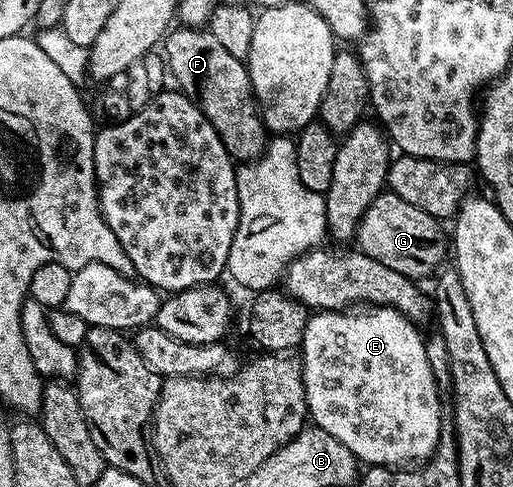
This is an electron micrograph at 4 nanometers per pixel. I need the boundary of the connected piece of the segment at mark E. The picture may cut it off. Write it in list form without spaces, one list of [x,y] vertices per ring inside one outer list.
[[[371,306],[359,310],[359,315],[354,311],[357,310],[319,310],[307,318],[300,358],[309,418],[313,426],[348,445],[354,458],[363,464],[397,468],[421,464],[433,455],[444,430],[443,396],[432,377],[432,365],[428,365],[426,339],[395,308]]]

